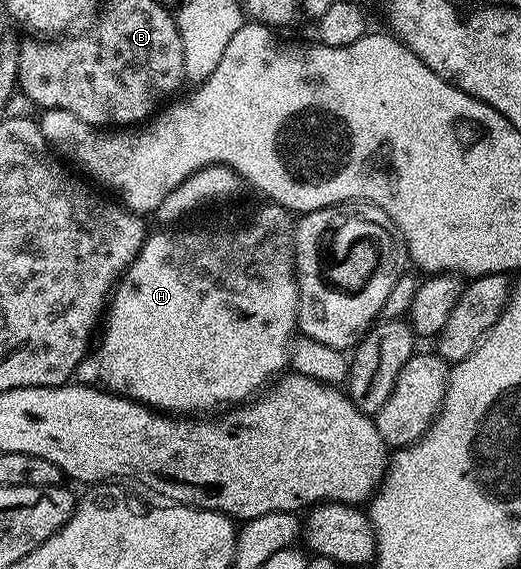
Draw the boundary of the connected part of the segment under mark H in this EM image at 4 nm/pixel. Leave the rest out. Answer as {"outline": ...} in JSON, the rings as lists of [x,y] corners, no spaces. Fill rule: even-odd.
{"outline":[[[265,201],[262,204],[262,207],[255,208],[238,227],[193,227],[190,231],[159,229],[163,231],[157,231],[154,235],[152,232],[139,249],[135,261],[131,261],[131,265],[121,274],[121,279],[113,289],[107,304],[107,314],[103,319],[103,330],[99,335],[101,347],[94,346],[91,353],[77,366],[76,374],[80,382],[86,385],[100,385],[106,392],[124,395],[126,399],[134,399],[136,403],[144,403],[146,407],[174,417],[193,417],[198,413],[228,409],[254,398],[270,386],[290,366],[291,344],[298,330],[297,268],[293,262],[295,219],[277,203]]]}

